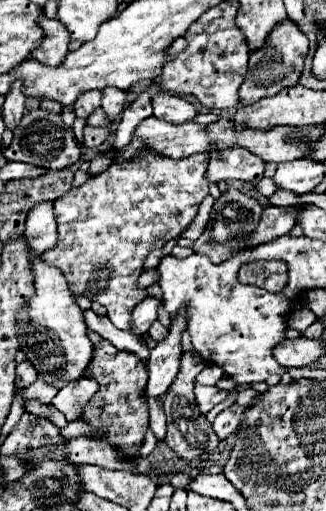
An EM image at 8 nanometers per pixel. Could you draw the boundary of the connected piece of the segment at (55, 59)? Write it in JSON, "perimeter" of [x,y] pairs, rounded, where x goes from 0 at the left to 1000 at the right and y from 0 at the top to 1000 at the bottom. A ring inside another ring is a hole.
{"perimeter":[[[138,31],[120,35],[120,55],[132,59],[132,82],[120,94],[95,102],[95,114],[132,121],[132,125],[187,125],[193,110],[206,106],[212,86],[212,63],[181,39],[150,39]]]}

